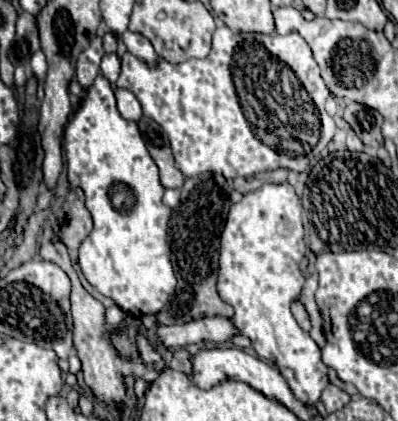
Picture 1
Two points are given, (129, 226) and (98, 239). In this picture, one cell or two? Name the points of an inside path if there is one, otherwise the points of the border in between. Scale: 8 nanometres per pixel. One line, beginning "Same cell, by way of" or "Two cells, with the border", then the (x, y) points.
Same cell, by way of (134, 230), (129, 236)

